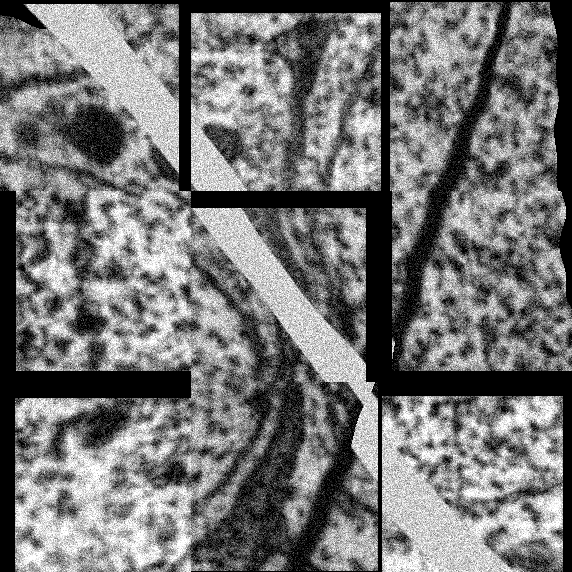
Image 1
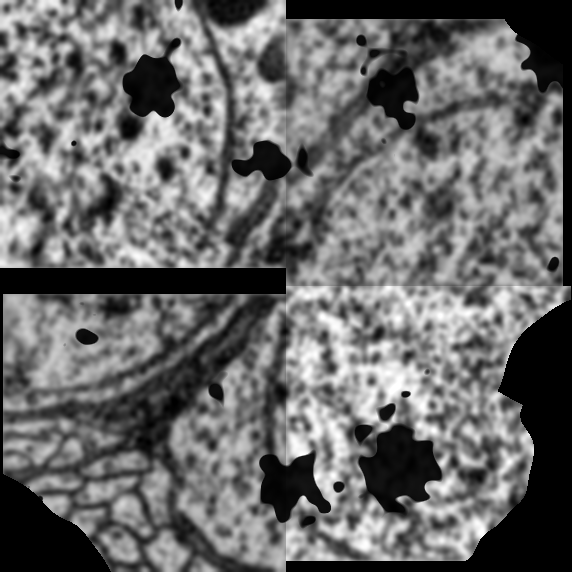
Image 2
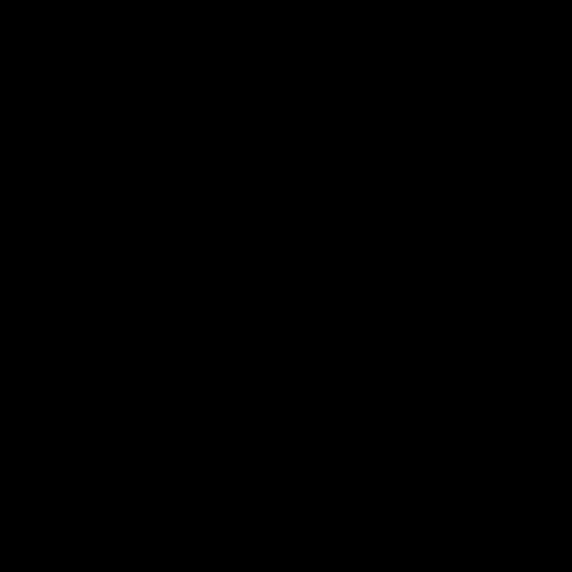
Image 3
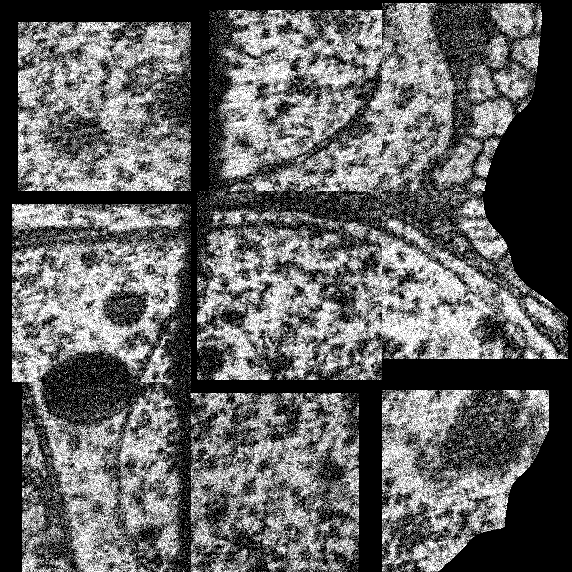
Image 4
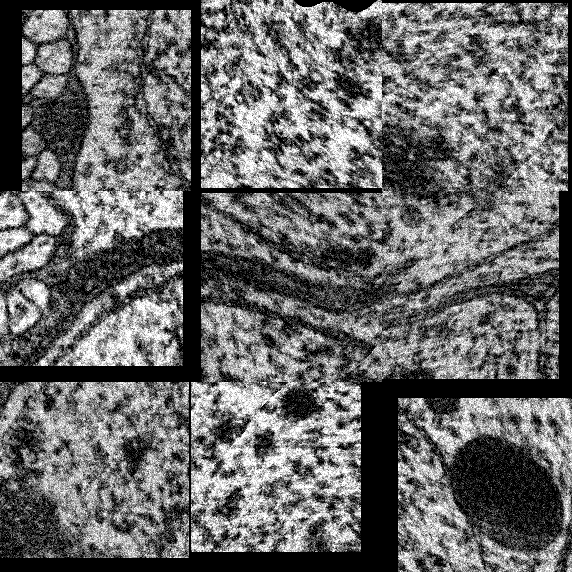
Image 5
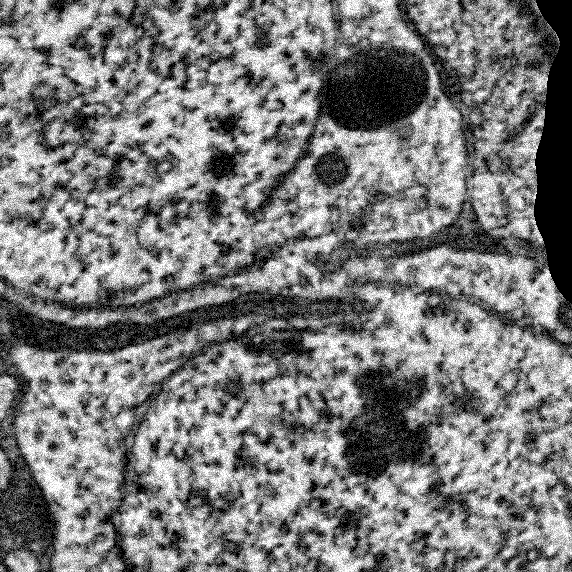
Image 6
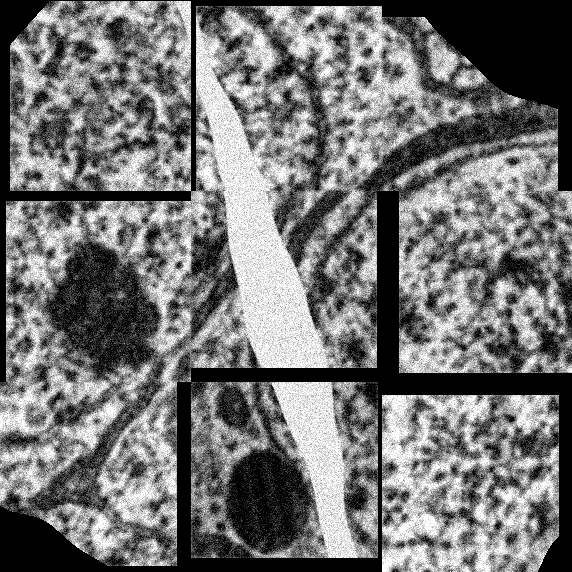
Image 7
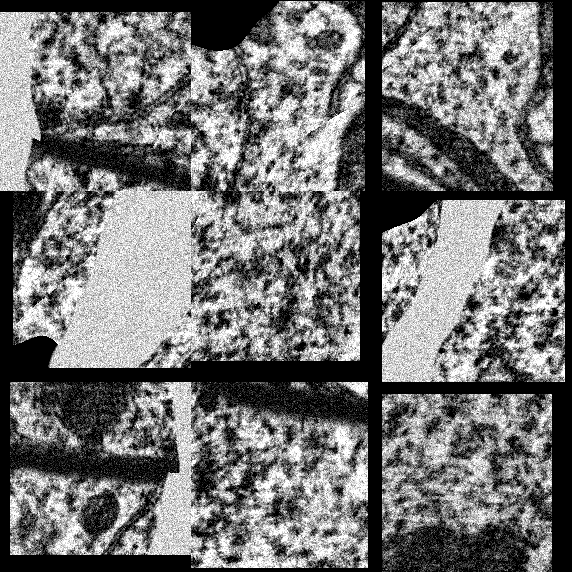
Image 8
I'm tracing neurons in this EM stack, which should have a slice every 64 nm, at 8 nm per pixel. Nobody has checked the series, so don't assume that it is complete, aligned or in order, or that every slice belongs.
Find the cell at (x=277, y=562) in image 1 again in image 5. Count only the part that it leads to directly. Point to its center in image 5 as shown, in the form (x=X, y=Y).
(x=37, y=254)

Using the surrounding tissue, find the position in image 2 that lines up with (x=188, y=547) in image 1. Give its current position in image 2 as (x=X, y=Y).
(x=78, y=382)

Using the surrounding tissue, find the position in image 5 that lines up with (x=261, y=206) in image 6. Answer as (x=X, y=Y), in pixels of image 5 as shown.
(x=360, y=377)

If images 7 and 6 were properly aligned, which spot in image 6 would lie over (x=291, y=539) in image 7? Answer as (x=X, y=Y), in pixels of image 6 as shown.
(x=383, y=51)

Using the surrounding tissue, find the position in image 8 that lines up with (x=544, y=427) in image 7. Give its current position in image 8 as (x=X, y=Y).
(x=303, y=329)

